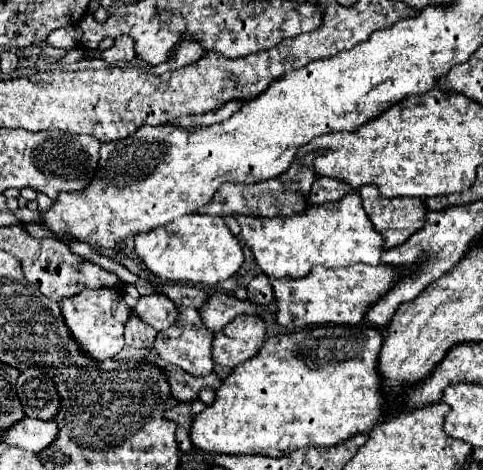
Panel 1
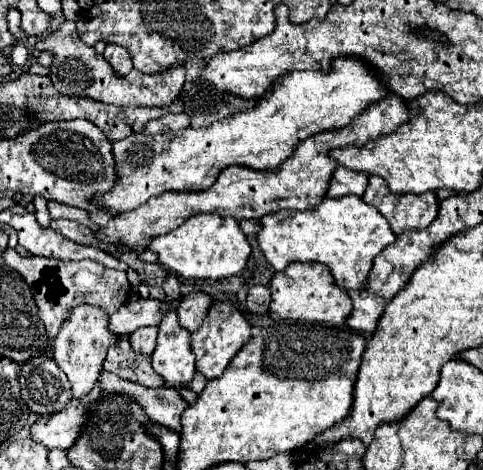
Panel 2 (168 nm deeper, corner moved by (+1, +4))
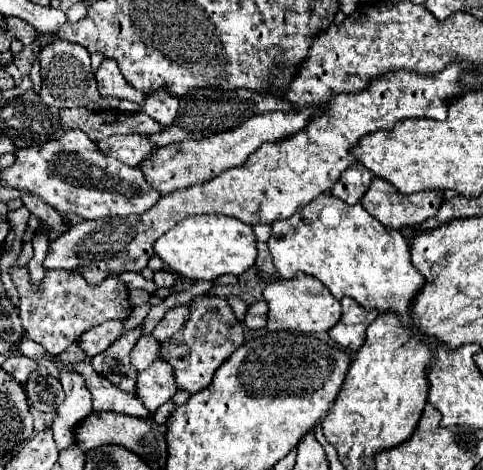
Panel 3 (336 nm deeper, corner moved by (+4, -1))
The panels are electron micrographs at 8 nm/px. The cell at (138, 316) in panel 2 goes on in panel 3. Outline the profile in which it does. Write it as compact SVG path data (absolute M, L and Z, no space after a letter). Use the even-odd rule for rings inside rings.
M112 319L112 321L106 321L104 325L98 325L96 329L90 329L88 333L84 333L80 337L84 353L88 353L90 357L94 357L96 353L108 349L122 335L124 323L126 323L126 319L122 319L122 321Z

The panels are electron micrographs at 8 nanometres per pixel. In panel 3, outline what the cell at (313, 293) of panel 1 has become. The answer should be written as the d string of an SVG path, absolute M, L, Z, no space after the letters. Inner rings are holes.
M298 273L292 279L278 279L264 289L264 301L268 303L268 329L270 331L290 330L313 335L328 332L342 317L342 305L324 289L322 281Z

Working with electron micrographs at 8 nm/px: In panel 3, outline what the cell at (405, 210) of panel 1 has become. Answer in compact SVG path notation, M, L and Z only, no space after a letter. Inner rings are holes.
M374 179L360 205L386 229L408 229L434 217L442 205L442 191L400 195L388 181Z

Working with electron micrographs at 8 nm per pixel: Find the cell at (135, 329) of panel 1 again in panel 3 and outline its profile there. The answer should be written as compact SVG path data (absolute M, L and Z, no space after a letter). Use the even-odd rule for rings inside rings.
M142 335L130 353L132 365L138 371L144 371L156 357L160 357L160 341L156 341L152 335Z

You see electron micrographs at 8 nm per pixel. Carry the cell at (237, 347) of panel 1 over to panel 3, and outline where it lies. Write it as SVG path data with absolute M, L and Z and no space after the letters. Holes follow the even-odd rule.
M200 295L190 305L190 319L184 329L176 333L170 341L162 343L160 357L172 363L176 373L176 385L190 393L198 393L212 383L216 369L244 343L242 323L236 319L234 311L226 299L218 295Z

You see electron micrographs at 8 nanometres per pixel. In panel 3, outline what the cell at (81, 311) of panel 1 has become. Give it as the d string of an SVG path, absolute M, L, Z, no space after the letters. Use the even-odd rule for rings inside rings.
M78 339L60 355L56 355L56 361L60 363L60 381L62 381L66 399L58 409L58 417L52 425L52 431L54 431L54 441L58 449L64 451L74 445L74 427L92 413L92 401L90 401L90 391L86 387L86 381L82 373L74 369L80 363L90 361L90 357L82 351L80 339Z

